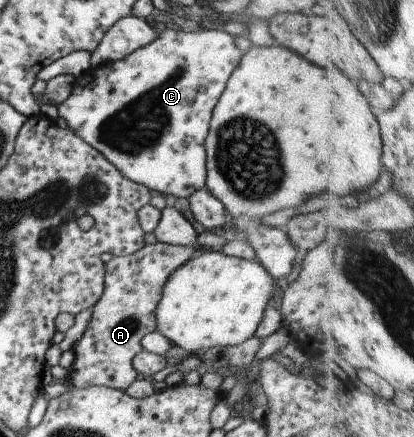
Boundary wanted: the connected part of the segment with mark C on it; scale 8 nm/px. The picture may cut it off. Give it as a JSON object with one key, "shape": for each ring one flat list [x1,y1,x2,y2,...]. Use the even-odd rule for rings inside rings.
{"shape":[[169,25,165,31,159,30,158,37,146,47,112,64,90,69,77,78,66,99,56,106,58,117,128,179,145,185,153,194,189,198,206,183,204,141,210,131,210,118,233,72,232,65,236,67,243,55,234,37,223,29,175,30]]}

